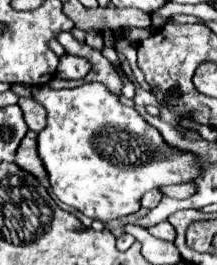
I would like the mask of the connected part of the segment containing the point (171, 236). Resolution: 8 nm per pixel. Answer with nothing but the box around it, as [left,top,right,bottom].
[147,220,175,242]

